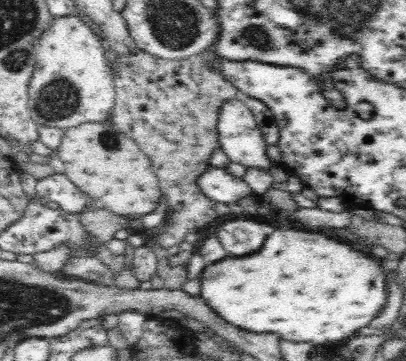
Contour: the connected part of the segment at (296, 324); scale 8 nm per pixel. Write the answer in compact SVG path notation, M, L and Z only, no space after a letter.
M276 230L268 236L264 248L252 256L205 264L200 277L200 287L200 295L206 303L214 306L212 309L216 310L216 313L220 312L224 318L228 318L228 322L256 332L278 332L286 340L308 340L315 345L347 341L355 336L360 328L366 328L388 300L386 272L380 257L368 256L320 232L302 230Z

